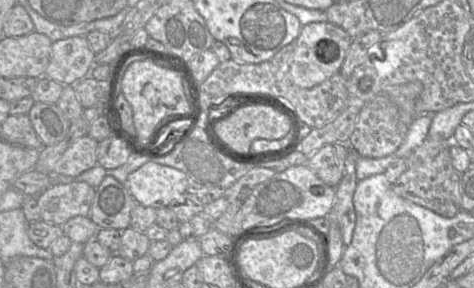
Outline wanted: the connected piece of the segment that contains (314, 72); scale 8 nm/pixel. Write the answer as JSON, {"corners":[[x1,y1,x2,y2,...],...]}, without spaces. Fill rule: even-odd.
{"corners":[[314,22,302,26,294,41,290,65,290,79,299,88,309,89,338,73,344,62,352,38,341,27,330,22]]}

